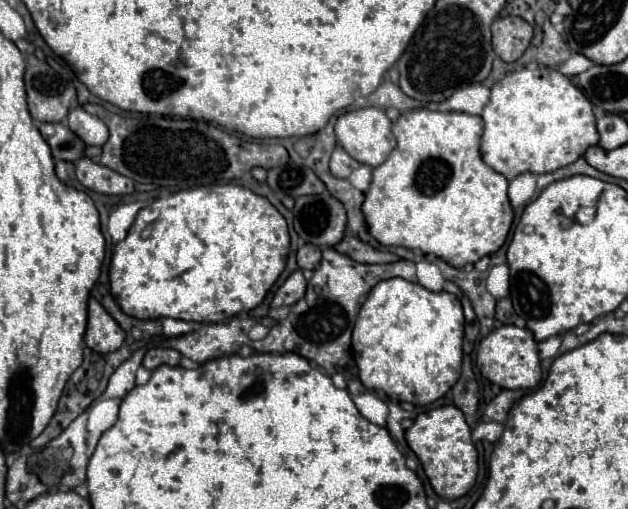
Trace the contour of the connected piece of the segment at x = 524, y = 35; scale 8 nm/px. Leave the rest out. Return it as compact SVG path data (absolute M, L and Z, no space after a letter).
M498 17L492 23L492 47L502 61L516 61L530 45L532 25L520 17Z

